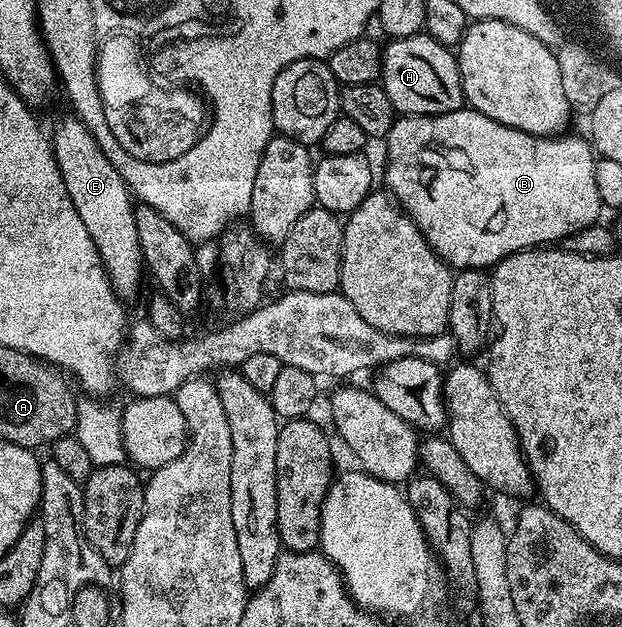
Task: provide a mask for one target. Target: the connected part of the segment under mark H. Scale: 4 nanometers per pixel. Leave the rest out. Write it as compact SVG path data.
M425 32L396 38L382 47L383 73L381 85L393 108L400 115L448 114L464 109L463 81L459 75L456 51L443 46Z

